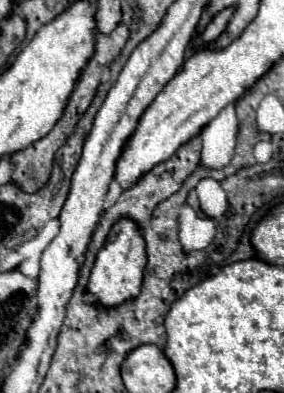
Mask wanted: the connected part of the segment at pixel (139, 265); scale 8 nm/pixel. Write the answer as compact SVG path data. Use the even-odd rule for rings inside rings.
M122 217L112 225L104 247L96 255L96 263L92 267L90 281L88 281L88 291L92 291L98 297L98 303L102 307L114 307L138 295L144 267L146 267L146 243L140 225L128 217Z

